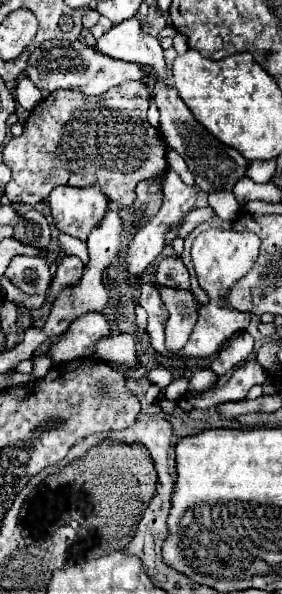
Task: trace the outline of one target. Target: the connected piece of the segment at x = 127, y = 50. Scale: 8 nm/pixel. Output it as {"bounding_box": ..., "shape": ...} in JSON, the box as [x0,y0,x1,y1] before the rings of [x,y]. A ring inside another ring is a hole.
{"bounding_box":[96,18,168,86],"shape":[[[136,18],[116,24],[110,32],[98,38],[96,50],[116,60],[146,64],[158,74],[158,82],[168,86],[168,64],[164,60],[164,48],[156,38],[140,30],[140,22]]]}

